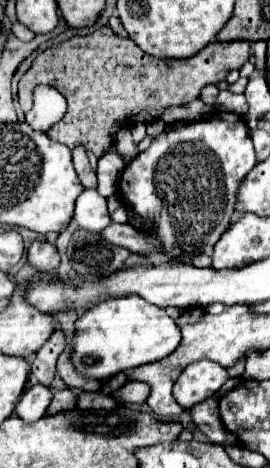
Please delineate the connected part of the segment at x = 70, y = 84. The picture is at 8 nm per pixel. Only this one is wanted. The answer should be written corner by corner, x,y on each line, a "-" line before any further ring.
103,26
93,34
75,36
41,52
19,86
47,84
59,90
67,98
69,110
59,124
47,130
47,136
71,150
83,146
101,156
123,126
155,122
167,106
199,98
203,86
225,80
229,70
241,68
249,56
251,42
211,42
193,58
163,60
145,54
131,38
119,38
109,26

